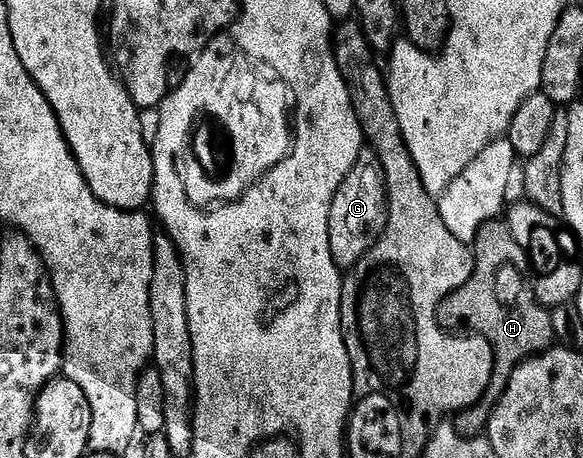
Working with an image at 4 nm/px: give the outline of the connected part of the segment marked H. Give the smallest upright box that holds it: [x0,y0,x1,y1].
[437,222,555,439]

